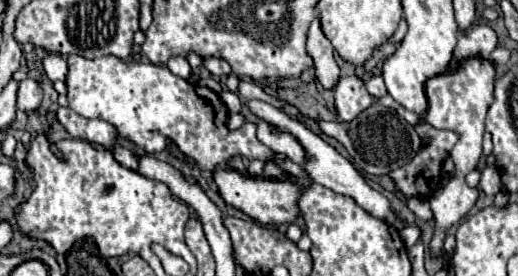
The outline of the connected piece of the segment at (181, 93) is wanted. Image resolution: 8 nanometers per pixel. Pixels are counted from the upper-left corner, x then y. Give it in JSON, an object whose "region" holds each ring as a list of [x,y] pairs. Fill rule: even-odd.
{"region":[[[69,55],[67,63],[69,107],[87,119],[103,119],[111,123],[121,139],[127,139],[135,147],[145,149],[145,153],[159,153],[166,148],[167,139],[175,139],[179,151],[193,159],[195,165],[203,171],[213,171],[217,165],[239,155],[247,157],[249,161],[263,161],[265,179],[281,179],[285,175],[277,161],[287,159],[287,155],[275,153],[267,145],[261,145],[255,123],[243,123],[239,129],[229,129],[227,107],[209,87],[189,83],[173,75],[165,65],[121,61],[113,55],[91,61]]]}

